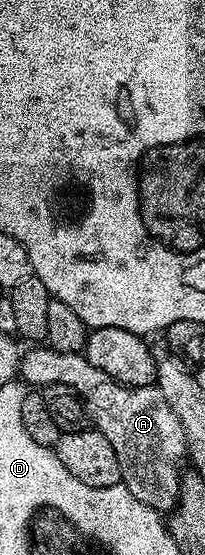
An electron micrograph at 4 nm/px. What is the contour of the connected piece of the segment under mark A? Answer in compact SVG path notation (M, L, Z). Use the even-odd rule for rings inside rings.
M32 348L23 355L19 377L23 379L29 387L43 388L50 384L66 384L74 388L84 397L88 404L88 417L91 425L110 440L110 448L118 456L120 465L120 476L122 485L130 492L134 492L137 500L142 500L150 508L161 512L168 512L175 507L180 497L180 483L182 481L182 469L180 465L185 465L188 456L188 445L186 444L186 432L182 428L182 420L174 416L174 408L170 408L168 398L162 396L162 392L157 386L124 386L121 382L114 381L106 372L94 368L90 360L85 358L83 353L58 352L51 348Z

